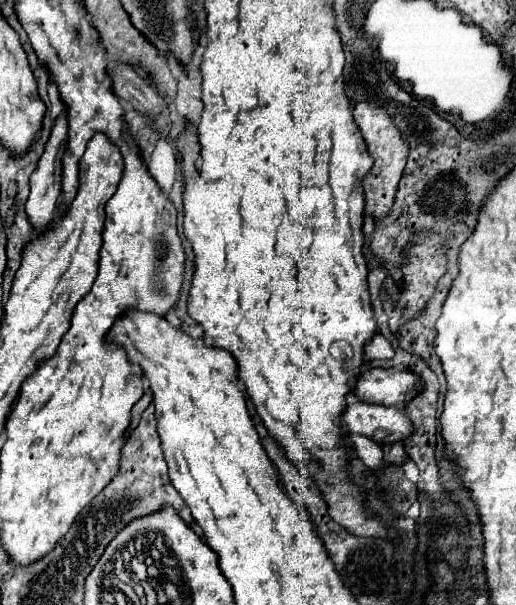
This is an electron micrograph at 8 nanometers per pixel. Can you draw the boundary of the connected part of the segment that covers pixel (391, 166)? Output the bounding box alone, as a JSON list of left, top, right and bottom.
[354,100,408,218]

